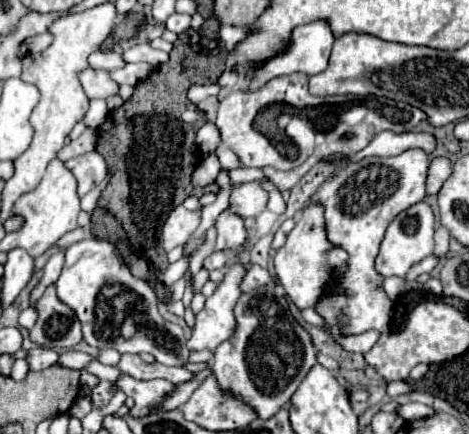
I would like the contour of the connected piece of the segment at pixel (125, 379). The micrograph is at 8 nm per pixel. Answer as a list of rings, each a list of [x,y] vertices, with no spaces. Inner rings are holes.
[[[121,374],[115,382],[117,390],[123,390],[127,396],[135,400],[135,407],[131,409],[130,416],[142,418],[148,415],[153,406],[160,404],[167,396],[167,390],[173,390],[173,384],[167,380],[135,380],[129,374]]]

